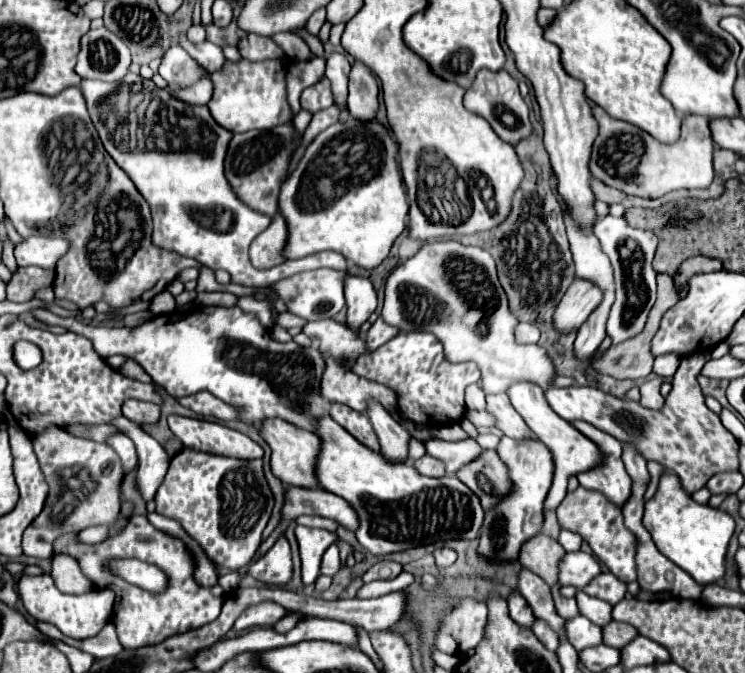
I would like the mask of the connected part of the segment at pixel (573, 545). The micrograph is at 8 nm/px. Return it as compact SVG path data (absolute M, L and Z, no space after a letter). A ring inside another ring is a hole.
M560 531L560 537L558 537L560 545L566 549L566 551L578 551L580 545L582 545L582 537L580 535L574 535L570 531Z

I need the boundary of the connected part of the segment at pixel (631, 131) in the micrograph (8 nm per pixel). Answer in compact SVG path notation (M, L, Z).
M598 105L592 107L592 115L598 121L598 137L592 147L590 173L602 183L616 187L628 195L650 199L662 197L668 191L676 189L702 189L712 183L714 141L708 127L708 119L702 119L700 115L686 115L682 119L680 139L672 145L666 145L658 143L652 135L648 135L636 125L608 117L608 113Z

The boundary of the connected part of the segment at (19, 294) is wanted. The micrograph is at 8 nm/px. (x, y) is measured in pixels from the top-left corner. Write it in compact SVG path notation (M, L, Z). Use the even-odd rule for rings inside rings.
M20 267L16 275L12 275L12 281L8 283L8 301L24 303L30 301L38 289L52 285L54 271L42 269L42 267Z

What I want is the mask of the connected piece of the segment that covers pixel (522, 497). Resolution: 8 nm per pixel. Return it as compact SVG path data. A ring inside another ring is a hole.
M502 437L498 443L498 455L508 465L514 487L512 487L512 493L500 505L486 511L486 519L480 529L478 553L484 557L490 557L494 561L508 561L508 559L518 557L518 551L524 541L528 541L530 537L540 533L540 527L544 523L542 503L552 485L554 459L552 459L552 451L536 439L532 439L528 443L524 443L524 441L518 443L514 439Z

